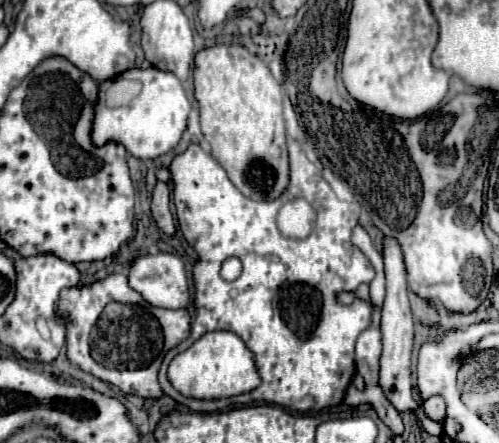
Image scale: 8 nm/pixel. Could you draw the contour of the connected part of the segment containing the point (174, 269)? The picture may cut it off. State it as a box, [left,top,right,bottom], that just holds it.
[129,254,189,308]

